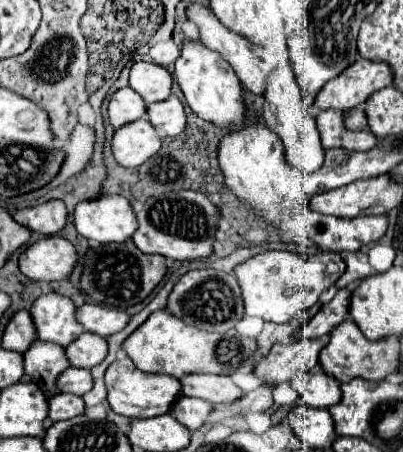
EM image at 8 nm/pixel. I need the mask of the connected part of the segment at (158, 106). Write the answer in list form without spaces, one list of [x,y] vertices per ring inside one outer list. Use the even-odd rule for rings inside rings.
[[[170,96],[168,100],[156,102],[148,106],[148,120],[162,136],[178,136],[186,128],[184,106],[178,96]]]

